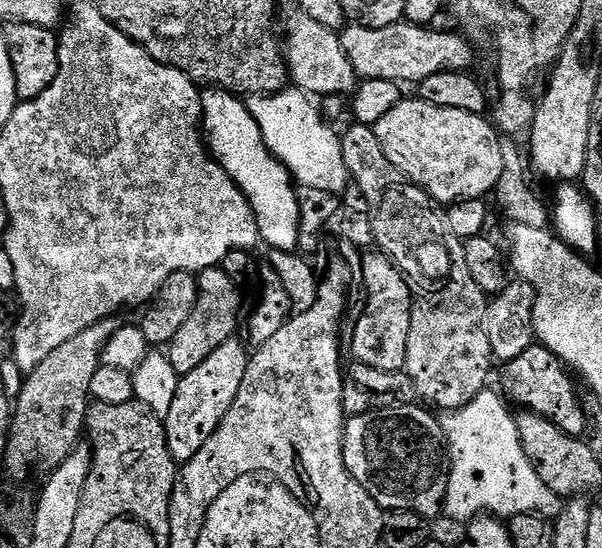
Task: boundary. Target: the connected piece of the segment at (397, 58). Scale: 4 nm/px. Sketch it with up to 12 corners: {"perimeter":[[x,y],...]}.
{"perimeter":[[408,21],[350,24],[342,47],[359,79],[417,84],[469,71],[458,34]]}

